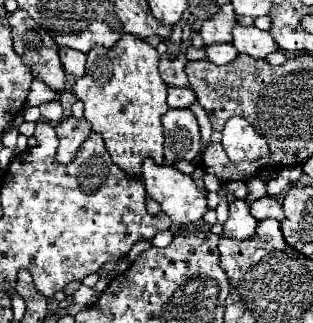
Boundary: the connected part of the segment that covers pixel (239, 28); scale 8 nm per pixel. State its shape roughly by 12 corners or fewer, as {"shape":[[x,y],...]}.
{"shape":[[236,23],[238,53],[266,59],[278,49],[268,31]]}

